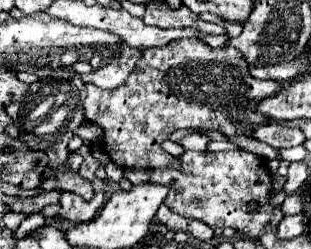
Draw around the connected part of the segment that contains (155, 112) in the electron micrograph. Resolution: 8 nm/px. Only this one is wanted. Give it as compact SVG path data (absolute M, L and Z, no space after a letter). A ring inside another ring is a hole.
M199 37L179 39L167 47L153 47L141 53L137 67L127 81L113 89L103 91L95 85L85 85L85 117L97 123L105 131L105 153L119 167L129 169L181 169L179 157L161 149L161 143L169 139L175 129L201 127L221 129L227 141L235 143L239 151L255 153L267 161L279 159L279 149L261 143L249 133L239 129L253 129L249 125L265 125L265 119L257 115L257 103L275 95L281 89L277 81L257 81L249 75L249 63L233 47L213 49ZM197 109L197 111L195 111Z

